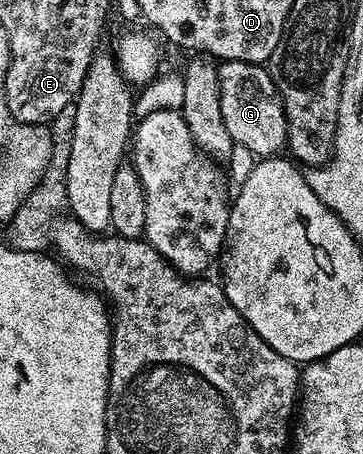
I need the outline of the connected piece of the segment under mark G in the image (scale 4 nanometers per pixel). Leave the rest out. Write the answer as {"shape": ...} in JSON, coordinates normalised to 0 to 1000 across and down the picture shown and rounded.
{"shape":[[[623,132],[601,148],[598,170],[609,183],[614,269],[625,269],[625,295],[636,295],[645,319],[656,328],[678,326],[697,348],[766,341],[788,324],[796,297],[774,209],[738,148]]]}

